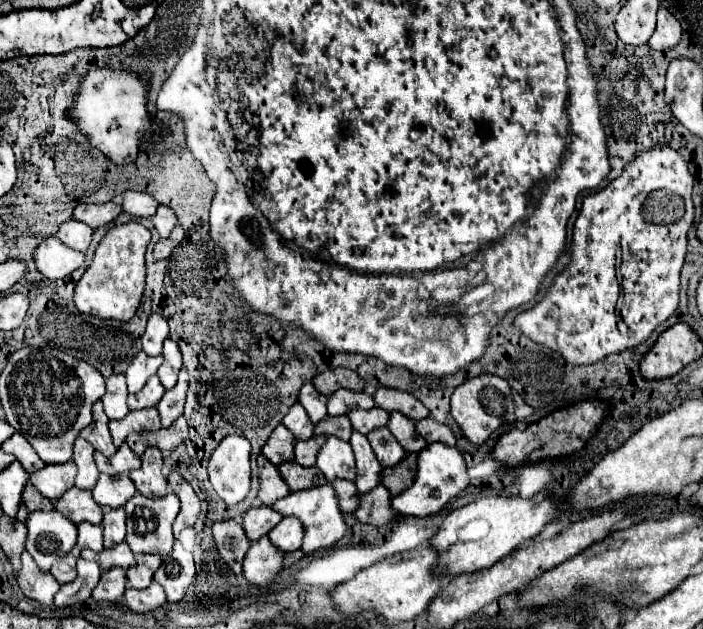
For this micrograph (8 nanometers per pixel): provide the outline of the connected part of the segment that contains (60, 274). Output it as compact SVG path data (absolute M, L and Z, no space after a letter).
M49 237L45 239L33 253L37 271L51 281L69 277L83 261L85 255L79 251L71 251L69 247L63 247L63 243L59 243L59 239Z

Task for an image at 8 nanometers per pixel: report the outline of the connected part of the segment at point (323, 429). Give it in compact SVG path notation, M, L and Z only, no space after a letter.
M347 415L327 417L315 425L315 435L335 435L343 441L349 441L351 433L353 433L353 427L351 427L351 421L347 419Z

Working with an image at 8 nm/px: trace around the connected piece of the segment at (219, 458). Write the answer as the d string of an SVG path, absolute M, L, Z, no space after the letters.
M227 435L209 459L209 481L215 493L227 503L237 505L245 499L251 485L251 445L241 435Z

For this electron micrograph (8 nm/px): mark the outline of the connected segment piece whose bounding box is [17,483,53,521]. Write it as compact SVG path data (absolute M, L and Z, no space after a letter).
M27 483L23 489L23 495L21 495L17 519L25 521L31 511L51 511L51 509L53 509L53 503L47 497L43 497L31 483Z

